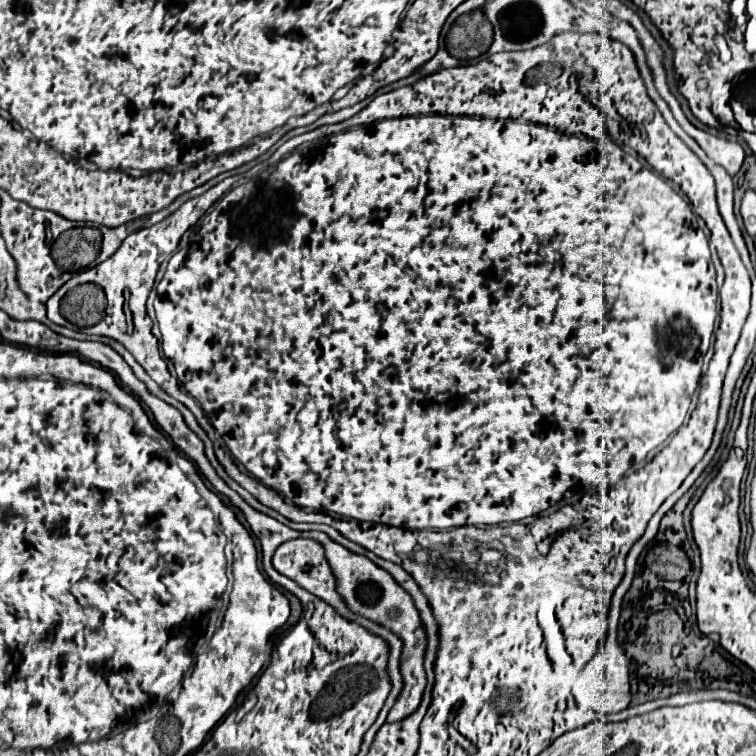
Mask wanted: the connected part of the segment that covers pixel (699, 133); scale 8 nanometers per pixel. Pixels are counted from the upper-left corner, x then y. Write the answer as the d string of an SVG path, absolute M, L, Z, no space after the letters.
M688 121L688 135L692 139L696 139L696 143L706 151L706 155L710 159L714 159L718 165L724 165L724 169L730 175L738 173L738 169L744 161L744 149L736 141L726 141L716 135L710 135L710 133L698 129L696 125L692 125L690 121Z

